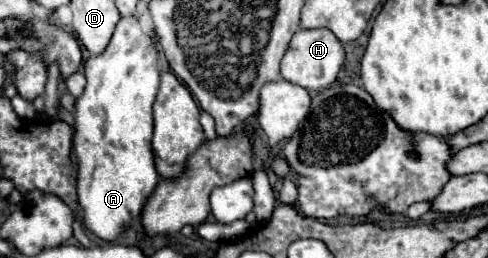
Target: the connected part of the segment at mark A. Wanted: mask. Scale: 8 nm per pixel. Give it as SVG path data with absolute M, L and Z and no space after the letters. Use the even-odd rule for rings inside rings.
M121 17L115 33L101 55L89 57L83 63L83 73L87 79L85 91L75 101L75 135L73 147L79 159L77 195L85 213L85 225L105 241L117 241L127 229L129 219L137 217L143 203L153 193L159 183L159 173L153 161L151 137L153 137L153 103L159 91L161 73L157 67L159 51L153 39L139 27L137 17Z

